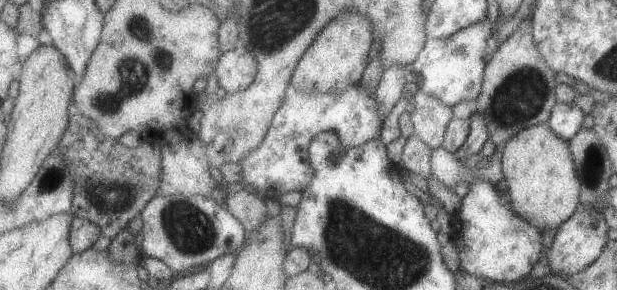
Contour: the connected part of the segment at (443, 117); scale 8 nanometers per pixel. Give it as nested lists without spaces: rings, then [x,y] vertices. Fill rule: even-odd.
[[[419,89],[410,98],[415,104],[413,112],[410,113],[414,135],[430,150],[442,146],[446,124],[453,118],[452,108]]]

